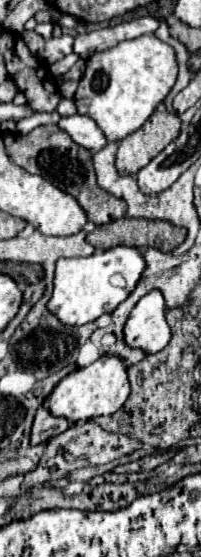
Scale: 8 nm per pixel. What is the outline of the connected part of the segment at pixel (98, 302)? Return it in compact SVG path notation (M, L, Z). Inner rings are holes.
M116 246L110 250L96 252L86 258L62 258L56 262L54 290L46 308L62 320L62 324L82 326L94 322L106 312L112 312L126 296L136 288L146 262L140 250L130 246Z

